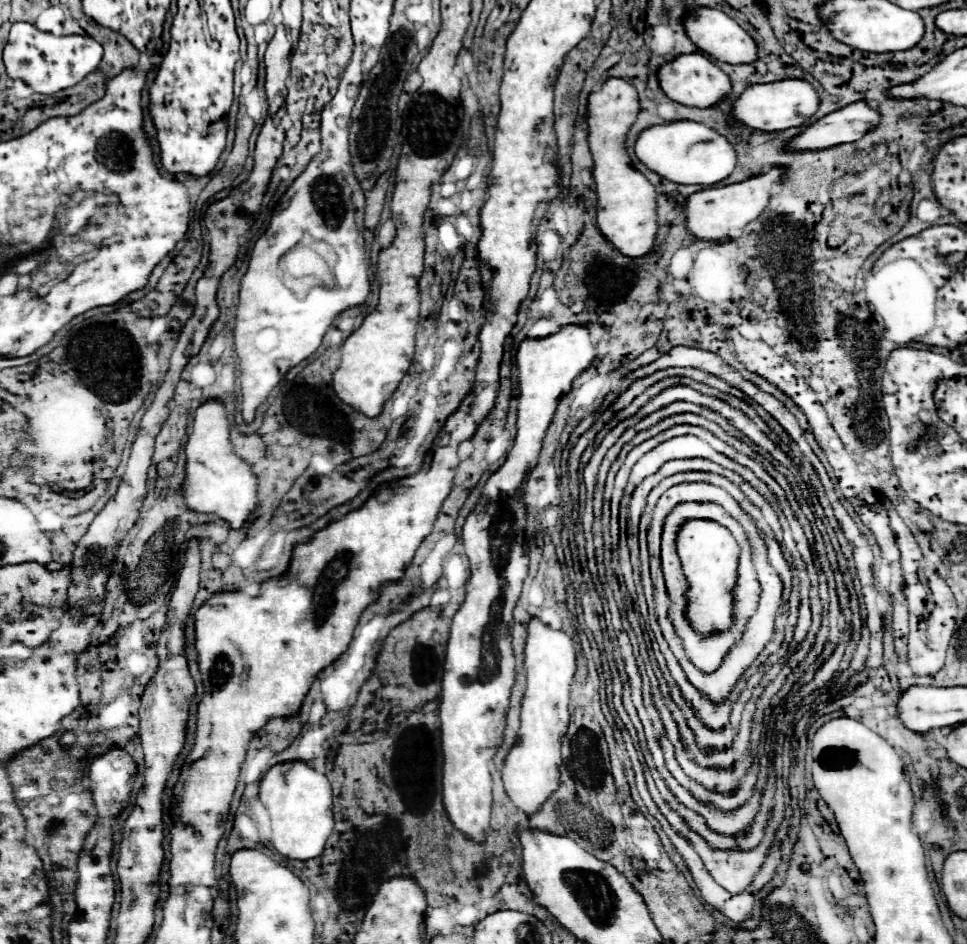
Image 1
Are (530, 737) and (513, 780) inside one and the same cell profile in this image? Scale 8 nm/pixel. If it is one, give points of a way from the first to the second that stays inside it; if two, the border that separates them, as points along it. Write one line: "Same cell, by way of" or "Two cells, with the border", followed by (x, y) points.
Same cell, by way of (527, 759)

